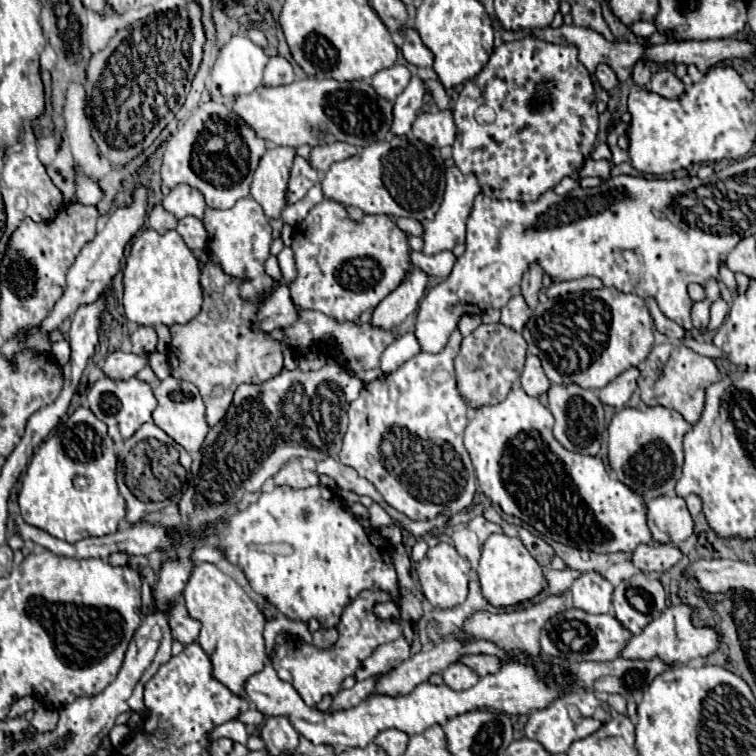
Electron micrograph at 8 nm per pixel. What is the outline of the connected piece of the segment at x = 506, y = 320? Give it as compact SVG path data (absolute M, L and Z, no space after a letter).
M516 296L502 308L500 322L516 332L522 332L524 324L528 322L528 316L530 316L530 308L528 308L526 300L522 296Z

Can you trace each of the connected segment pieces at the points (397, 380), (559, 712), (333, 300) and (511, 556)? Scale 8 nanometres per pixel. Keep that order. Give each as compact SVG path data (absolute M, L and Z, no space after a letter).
M456 330L442 352L418 352L398 370L364 384L360 396L348 410L350 424L338 456L340 462L352 466L362 478L372 482L384 502L410 520L432 520L438 514L458 514L472 506L476 492L472 460L462 444L464 426L468 422L468 402L460 396L454 376L454 358L460 350L460 342L462 334Z
M576 688L574 692L570 692L570 694L554 700L550 708L534 710L530 714L528 722L526 722L524 734L530 740L538 740L550 754L558 754L558 752L566 752L574 740L586 738L592 732L596 732L608 718L610 718L610 714L606 712L602 700L598 700L588 690Z
M324 198L320 204L316 204L306 220L302 220L292 234L292 250L296 256L296 268L298 268L298 278L288 284L292 300L296 306L304 310L316 310L322 312L336 322L352 322L356 320L362 312L374 310L382 298L386 298L392 290L400 286L404 276L412 270L410 264L410 244L406 234L394 224L390 216L376 216L376 214L366 214L364 220L354 222L348 218L346 210L342 204Z
M508 534L488 536L488 540L482 546L478 578L480 578L482 594L492 606L512 606L512 604L524 602L536 596L538 592L542 592L542 588L546 586L546 580L538 562L530 556L530 552L524 548L524 544L520 544L516 536L508 536Z

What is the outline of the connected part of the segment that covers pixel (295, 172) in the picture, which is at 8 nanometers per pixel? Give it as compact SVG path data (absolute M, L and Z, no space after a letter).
M296 156L292 170L290 170L290 180L288 180L288 206L296 204L300 198L306 196L306 192L320 180L320 174L310 166L306 158Z

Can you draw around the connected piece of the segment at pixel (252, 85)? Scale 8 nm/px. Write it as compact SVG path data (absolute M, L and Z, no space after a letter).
M232 36L228 44L222 46L216 64L210 74L210 84L208 90L212 96L240 96L240 94L250 94L262 84L262 72L266 68L268 56L260 46L256 46L250 38L246 36Z

